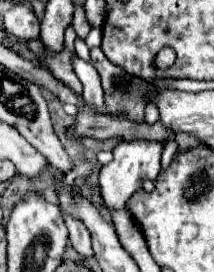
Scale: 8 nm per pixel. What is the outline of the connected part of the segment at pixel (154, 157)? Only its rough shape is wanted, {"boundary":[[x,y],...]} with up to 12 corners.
{"boundary":[[120,141],[100,169],[102,205],[126,203],[158,177],[160,141]]}

